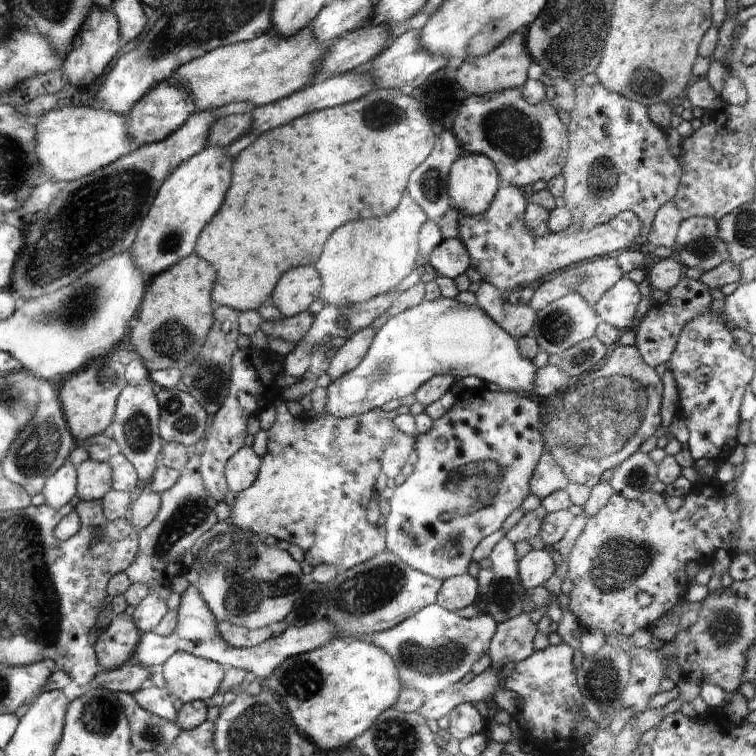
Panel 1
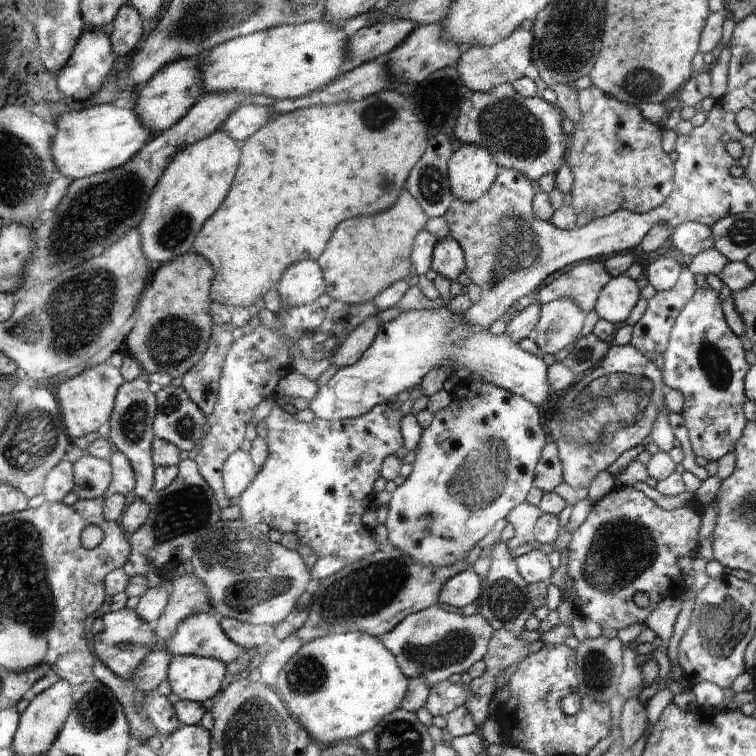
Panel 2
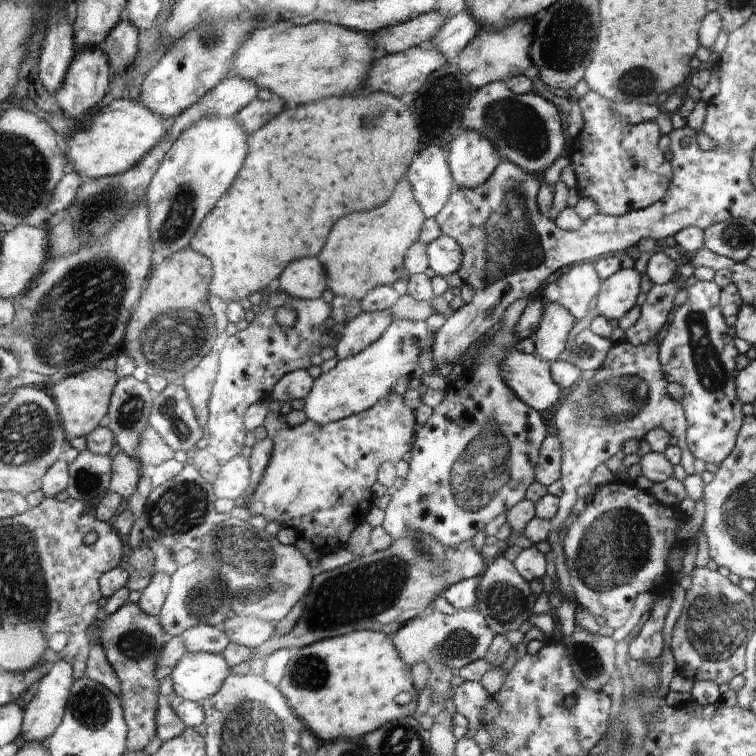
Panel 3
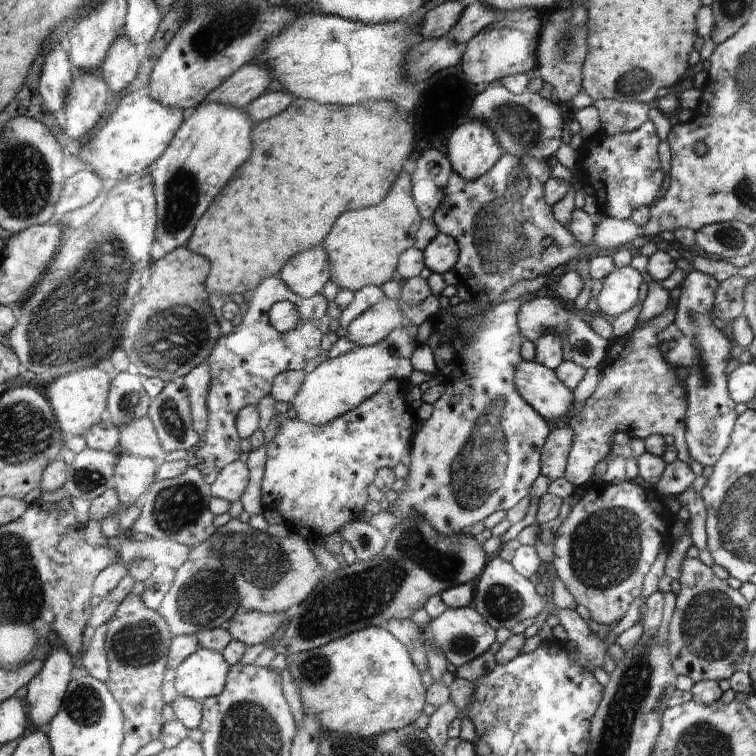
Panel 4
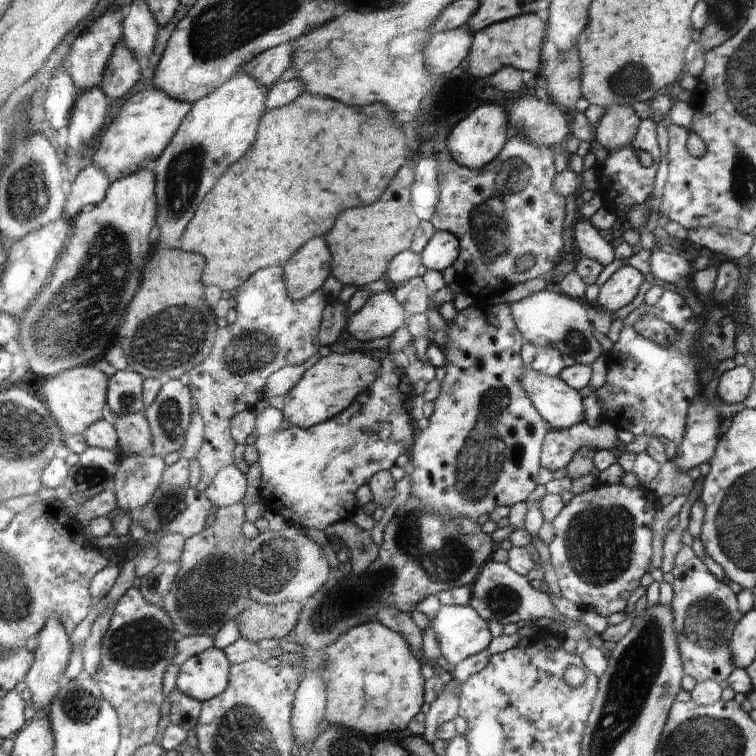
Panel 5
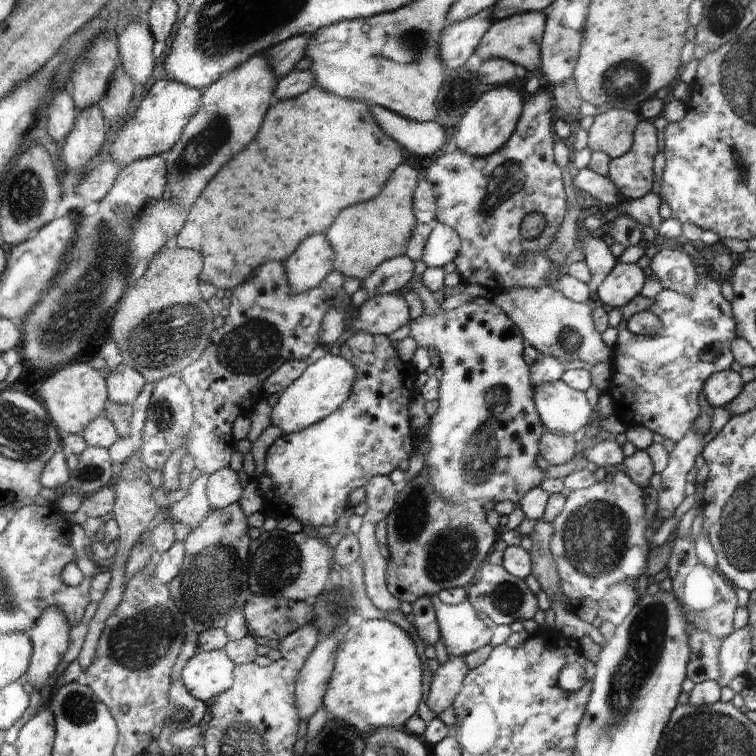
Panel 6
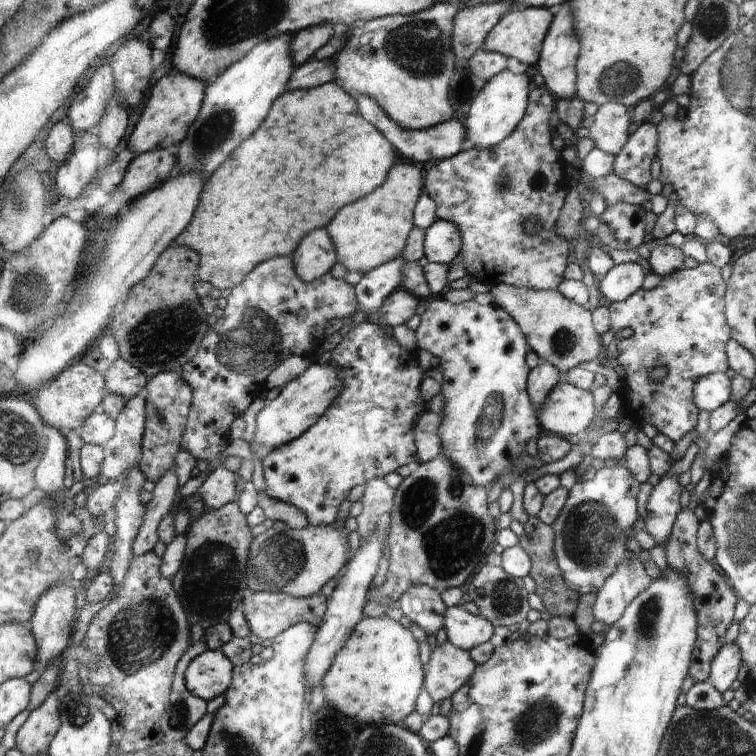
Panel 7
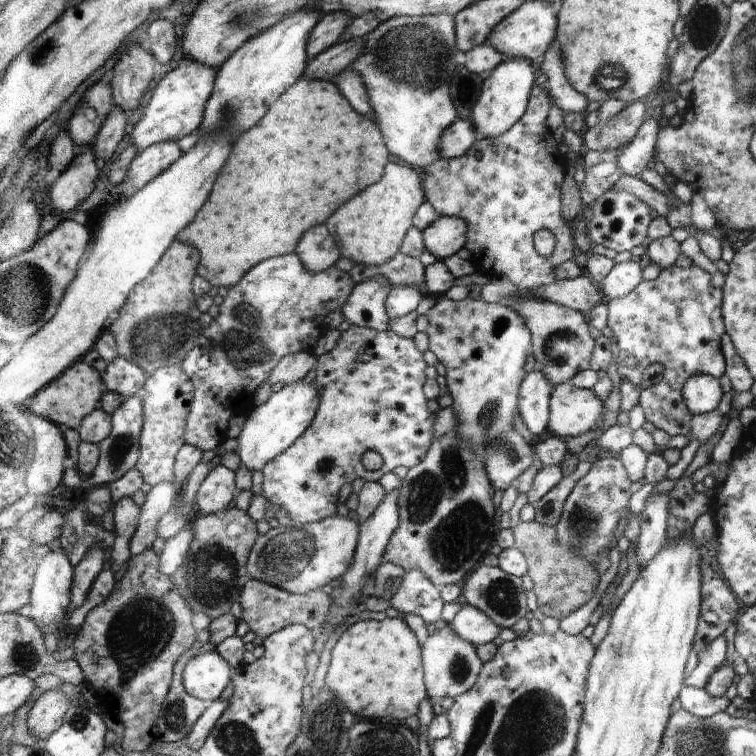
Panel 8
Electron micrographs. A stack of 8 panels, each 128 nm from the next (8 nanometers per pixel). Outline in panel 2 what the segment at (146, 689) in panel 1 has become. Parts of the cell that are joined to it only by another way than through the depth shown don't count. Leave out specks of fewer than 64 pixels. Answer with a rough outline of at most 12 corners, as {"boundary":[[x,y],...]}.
{"boundary":[[150,692],[144,715],[166,738],[182,726],[173,705]]}

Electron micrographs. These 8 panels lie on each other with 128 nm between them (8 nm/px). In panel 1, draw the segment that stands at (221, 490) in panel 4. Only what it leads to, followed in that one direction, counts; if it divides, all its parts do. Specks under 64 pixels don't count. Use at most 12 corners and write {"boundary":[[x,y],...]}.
{"boundary":[[240,448],[225,467],[229,492],[238,495],[260,474],[261,458]]}

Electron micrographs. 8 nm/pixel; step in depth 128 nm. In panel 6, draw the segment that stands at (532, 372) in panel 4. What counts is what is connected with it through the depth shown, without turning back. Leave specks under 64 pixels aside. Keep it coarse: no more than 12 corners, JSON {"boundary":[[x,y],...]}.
{"boundary":[[561,378],[538,386],[542,424],[574,434],[588,425],[584,392]]}

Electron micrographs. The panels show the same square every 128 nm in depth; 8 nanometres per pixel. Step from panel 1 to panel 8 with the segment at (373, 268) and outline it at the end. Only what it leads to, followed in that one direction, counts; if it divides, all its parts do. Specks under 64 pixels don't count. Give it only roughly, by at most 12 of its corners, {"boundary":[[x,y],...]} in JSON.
{"boundary":[[390,161],[325,222],[341,256],[392,260],[424,202],[420,176]]}

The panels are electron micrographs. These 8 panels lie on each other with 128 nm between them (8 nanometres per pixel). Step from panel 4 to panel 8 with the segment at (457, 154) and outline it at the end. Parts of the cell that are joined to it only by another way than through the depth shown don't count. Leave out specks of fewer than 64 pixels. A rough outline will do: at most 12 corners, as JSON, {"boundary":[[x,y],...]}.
{"boundary":[[505,58],[484,76],[473,106],[478,137],[508,132],[534,86],[526,58]]}

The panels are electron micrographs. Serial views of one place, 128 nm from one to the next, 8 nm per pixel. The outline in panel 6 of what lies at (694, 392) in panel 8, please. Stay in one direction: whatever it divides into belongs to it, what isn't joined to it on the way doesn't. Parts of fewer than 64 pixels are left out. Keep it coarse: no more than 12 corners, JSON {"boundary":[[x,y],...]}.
{"boundary":[[724,370],[710,376],[706,398],[725,406],[744,390],[740,372]]}

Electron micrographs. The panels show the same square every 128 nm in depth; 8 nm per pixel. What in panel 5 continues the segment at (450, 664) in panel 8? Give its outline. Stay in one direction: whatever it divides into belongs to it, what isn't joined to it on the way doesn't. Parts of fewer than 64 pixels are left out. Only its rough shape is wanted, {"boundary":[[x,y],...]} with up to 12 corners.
{"boundary":[[452,674],[425,714],[423,738],[431,745],[438,726],[460,710],[460,683]]}

